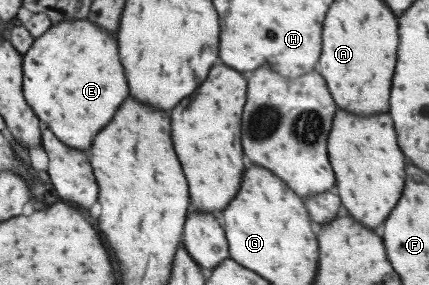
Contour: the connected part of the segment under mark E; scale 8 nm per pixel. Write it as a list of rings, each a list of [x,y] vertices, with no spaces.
[[[88,19],[62,21],[50,25],[40,37],[33,38],[26,53],[21,55],[22,97],[27,107],[32,109],[32,113],[52,131],[52,135],[55,135],[60,143],[72,150],[86,152],[94,136],[112,119],[114,111],[128,95],[122,67],[116,55],[116,39]]]

